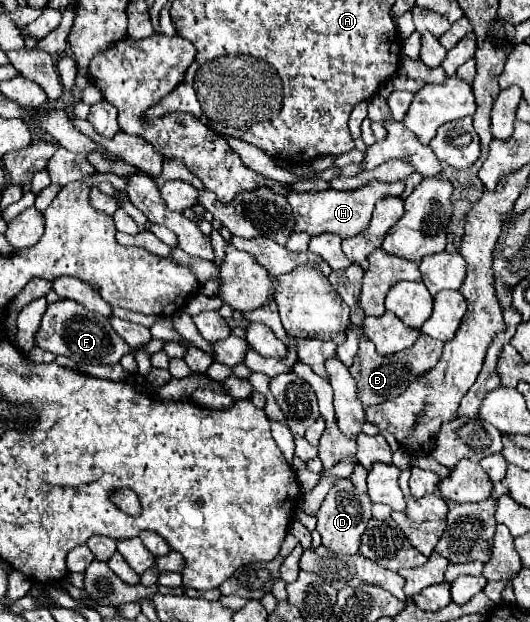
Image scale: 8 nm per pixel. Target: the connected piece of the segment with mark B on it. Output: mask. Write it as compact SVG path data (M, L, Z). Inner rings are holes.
M419 335L417 341L413 343L413 347L395 353L395 355L379 355L375 351L375 345L371 345L371 341L361 341L359 351L355 355L355 361L351 365L351 375L357 381L357 393L359 393L359 401L363 403L363 407L369 405L379 405L383 401L391 401L395 399L403 387L407 387L409 383L413 383L419 375L423 375L425 371L429 371L431 367L435 367L443 353L443 341L431 339L427 335Z

